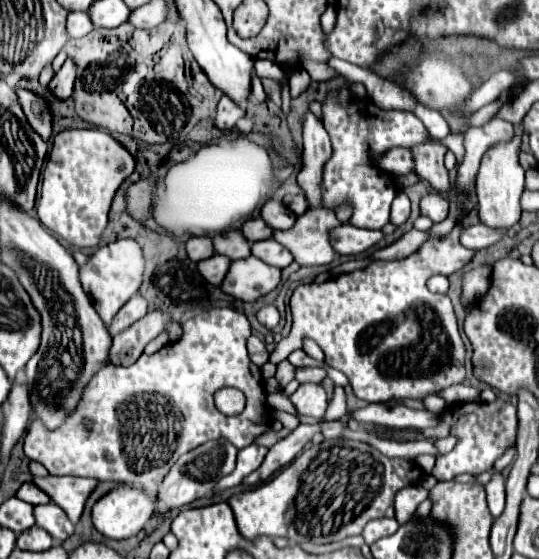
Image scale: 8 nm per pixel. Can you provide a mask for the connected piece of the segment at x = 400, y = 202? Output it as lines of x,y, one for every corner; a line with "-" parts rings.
400,191
392,203
392,223
402,225
410,217
410,199
406,197
404,191

